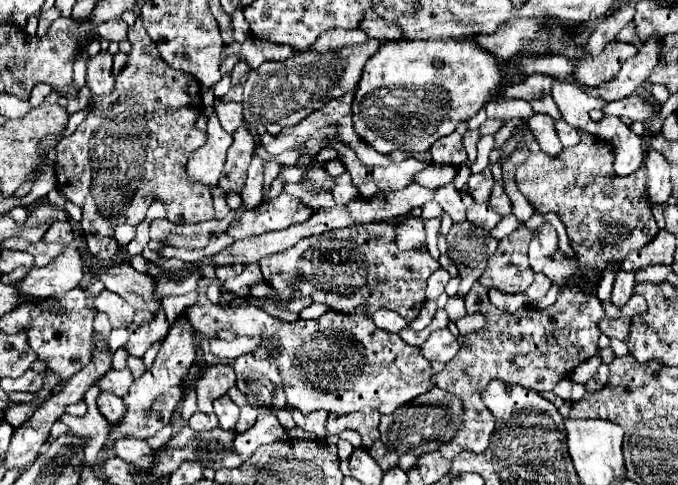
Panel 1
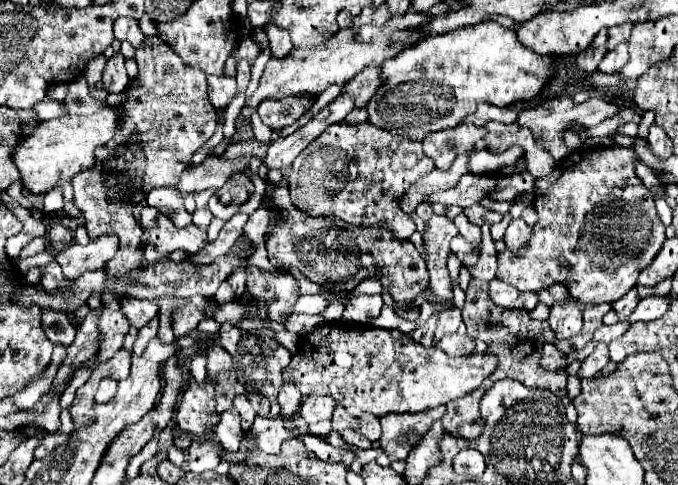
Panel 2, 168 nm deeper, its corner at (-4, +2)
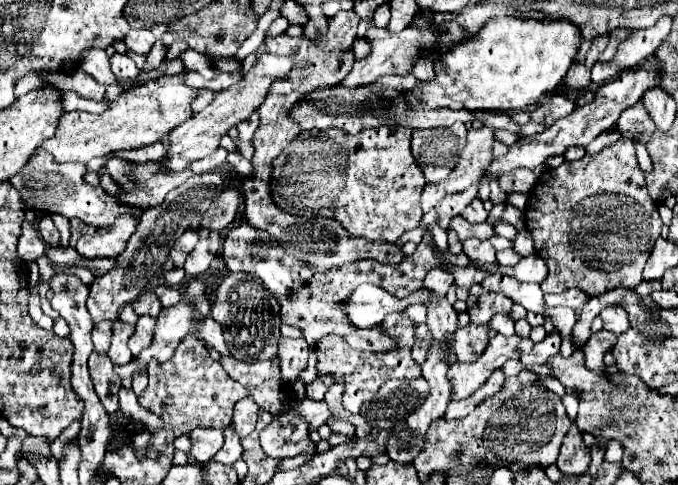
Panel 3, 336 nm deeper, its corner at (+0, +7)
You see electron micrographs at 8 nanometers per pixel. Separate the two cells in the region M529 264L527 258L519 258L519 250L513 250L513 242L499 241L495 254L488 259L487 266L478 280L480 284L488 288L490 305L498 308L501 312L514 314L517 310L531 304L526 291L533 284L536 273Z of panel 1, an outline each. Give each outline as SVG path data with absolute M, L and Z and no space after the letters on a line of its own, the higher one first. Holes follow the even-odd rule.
M500 240L495 254L492 254L488 259L487 266L478 282L488 289L496 288L502 294L526 293L527 288L533 284L536 276L529 264L527 258L519 258L519 250L513 250L513 242Z
M496 288L488 289L488 300L490 300L490 305L507 314L514 314L517 310L531 304L526 293L502 294Z

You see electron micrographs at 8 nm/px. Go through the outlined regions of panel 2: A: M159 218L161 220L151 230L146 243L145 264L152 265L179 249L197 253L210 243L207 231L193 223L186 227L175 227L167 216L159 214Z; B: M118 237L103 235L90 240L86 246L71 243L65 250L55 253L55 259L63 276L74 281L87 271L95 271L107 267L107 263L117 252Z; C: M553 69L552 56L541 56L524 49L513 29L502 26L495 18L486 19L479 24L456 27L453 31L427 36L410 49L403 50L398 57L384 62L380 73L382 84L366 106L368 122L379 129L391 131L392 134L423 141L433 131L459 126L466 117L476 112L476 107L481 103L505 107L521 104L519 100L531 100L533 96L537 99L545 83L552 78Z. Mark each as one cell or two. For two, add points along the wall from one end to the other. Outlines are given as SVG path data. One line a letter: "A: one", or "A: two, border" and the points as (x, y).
A: one
B: one
C: one

